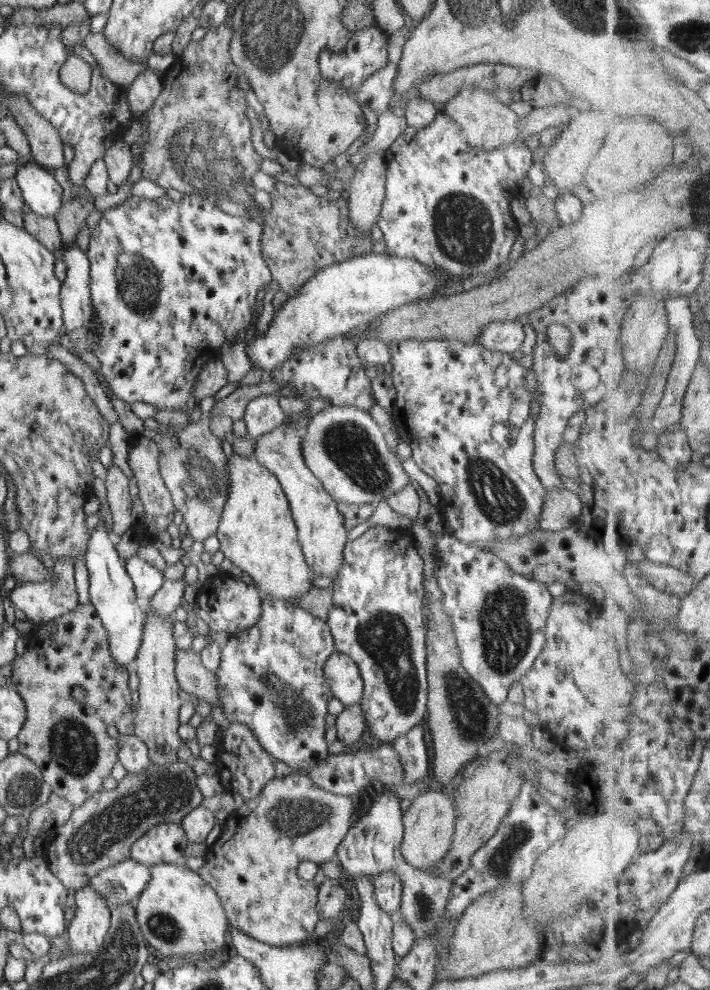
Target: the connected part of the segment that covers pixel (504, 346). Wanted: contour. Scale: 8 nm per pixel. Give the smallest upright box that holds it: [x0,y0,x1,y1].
[476,321,524,354]

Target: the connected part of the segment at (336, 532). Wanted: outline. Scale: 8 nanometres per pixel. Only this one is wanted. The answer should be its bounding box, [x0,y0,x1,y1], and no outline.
[254,398,348,582]

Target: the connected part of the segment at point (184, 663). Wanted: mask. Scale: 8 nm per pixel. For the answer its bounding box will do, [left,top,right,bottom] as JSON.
[175,648,223,708]

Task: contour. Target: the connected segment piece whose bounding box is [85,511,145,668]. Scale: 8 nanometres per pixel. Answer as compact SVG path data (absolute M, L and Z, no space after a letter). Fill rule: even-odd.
M99 511L95 515L99 518L98 524L95 529L90 532L90 536L87 542L87 548L85 550L85 560L87 570L89 572L89 599L91 600L90 606L94 609L94 612L100 618L102 625L106 627L108 633L109 649L117 662L117 666L128 666L128 662L136 660L137 652L141 645L141 638L143 635L143 628L145 627L145 614L142 612L138 604L136 603L135 586L132 579L128 576L125 569L125 560L119 557L117 548L115 547L117 539L111 537L106 531L106 524L100 519Z

